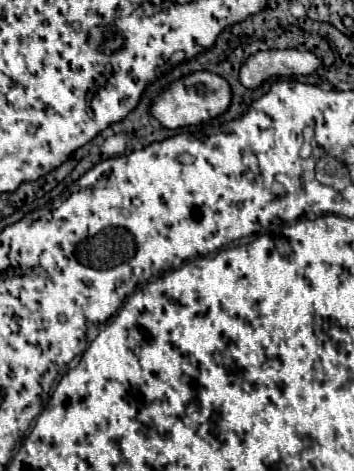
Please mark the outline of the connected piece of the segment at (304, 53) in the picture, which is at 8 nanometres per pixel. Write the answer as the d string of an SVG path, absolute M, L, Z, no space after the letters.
M267 50L247 58L239 78L245 88L257 90L269 78L285 78L295 74L311 74L323 66L321 58L309 50Z

